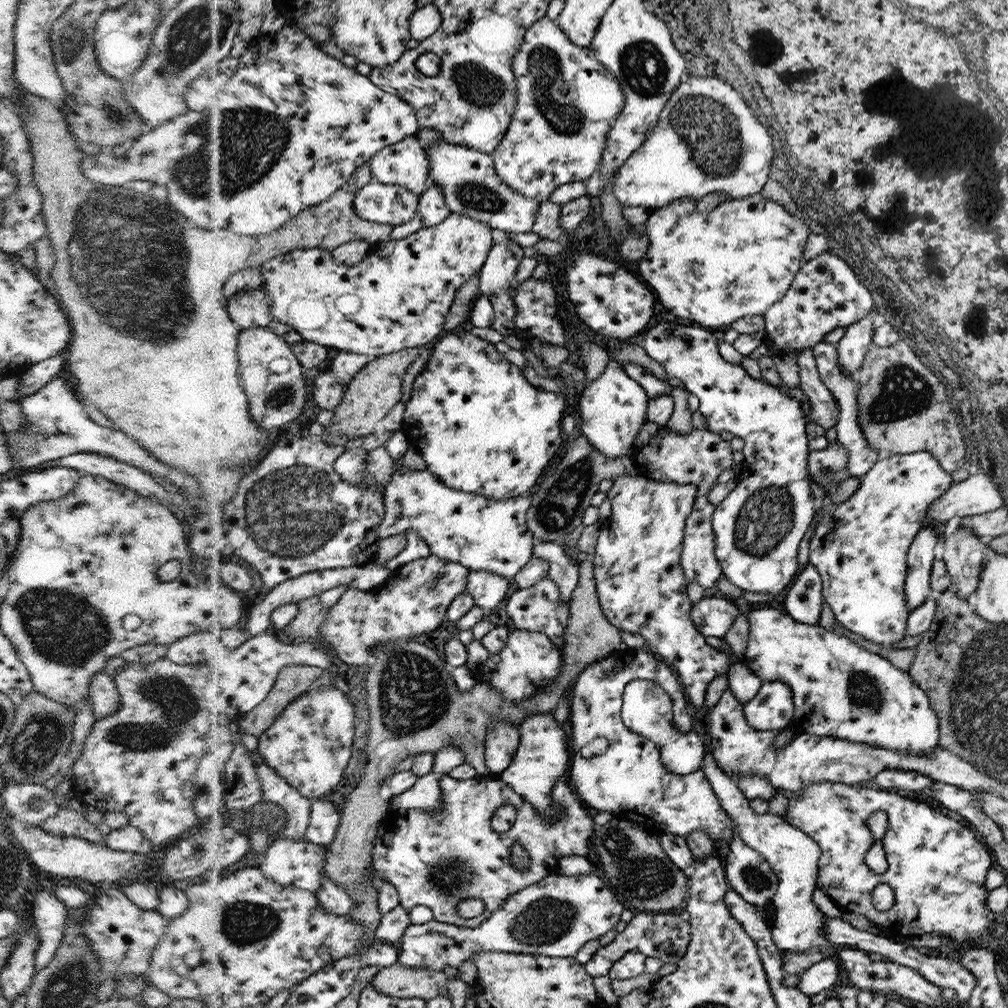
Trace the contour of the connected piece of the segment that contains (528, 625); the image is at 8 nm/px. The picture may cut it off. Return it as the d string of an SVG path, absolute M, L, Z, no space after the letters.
M546 577L539 582L536 582L533 586L526 589L515 589L512 594L509 595L506 604L506 613L512 620L512 624L516 629L530 630L534 632L543 632L548 635L557 646L565 645L566 630L569 626L570 609L569 604L561 599L560 590L558 586Z

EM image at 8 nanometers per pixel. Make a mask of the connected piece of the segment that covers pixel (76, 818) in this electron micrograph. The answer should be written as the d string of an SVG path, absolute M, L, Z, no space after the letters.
M59 809L57 814L45 820L40 828L48 834L63 837L78 837L91 843L105 845L105 836L98 830L98 826L86 820L85 812L69 809Z

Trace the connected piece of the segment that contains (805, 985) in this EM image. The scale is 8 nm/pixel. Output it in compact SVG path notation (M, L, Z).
M823 959L810 965L808 970L800 974L800 982L795 987L806 996L814 996L822 990L838 985L838 963L832 959Z

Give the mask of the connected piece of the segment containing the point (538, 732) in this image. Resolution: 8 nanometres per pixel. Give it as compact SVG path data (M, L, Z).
M552 712L536 713L524 718L517 731L520 733L520 742L508 768L505 768L501 777L507 785L513 787L518 794L536 807L537 812L543 818L555 818L561 816L562 809L553 805L553 786L557 780L562 778L564 772L568 772L568 762L570 762L570 752L568 752L568 740L566 732L558 728Z

